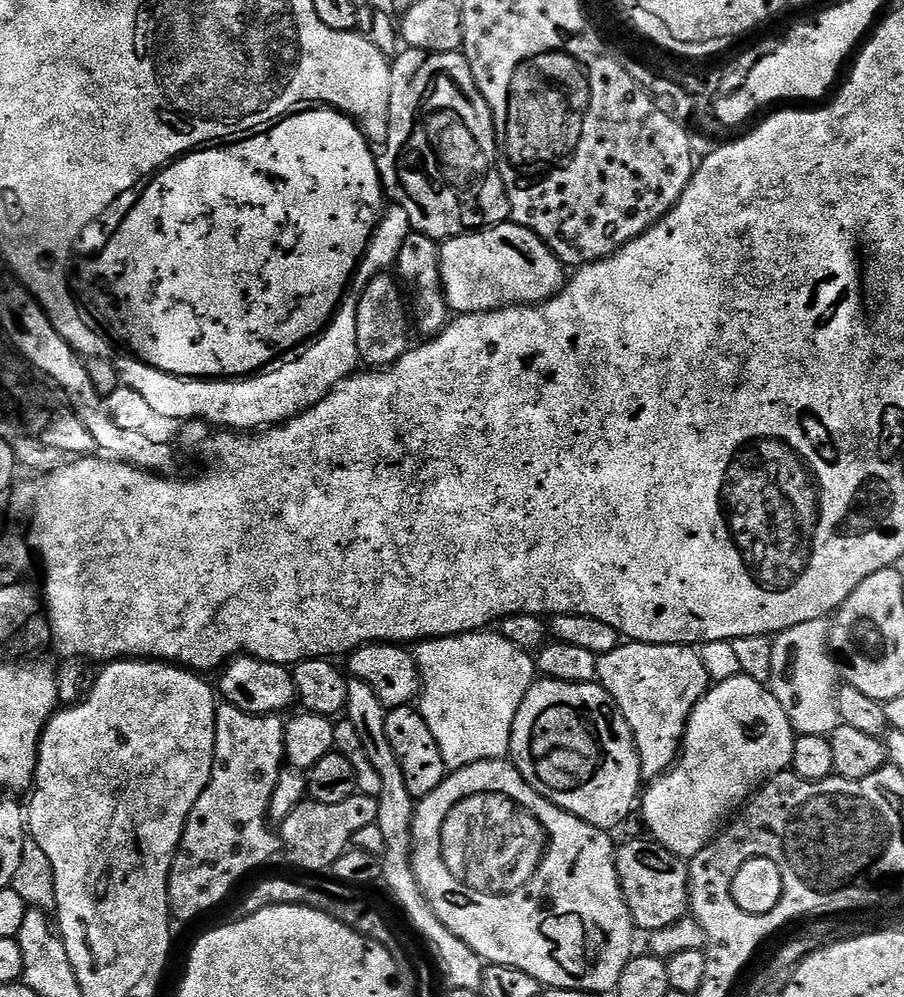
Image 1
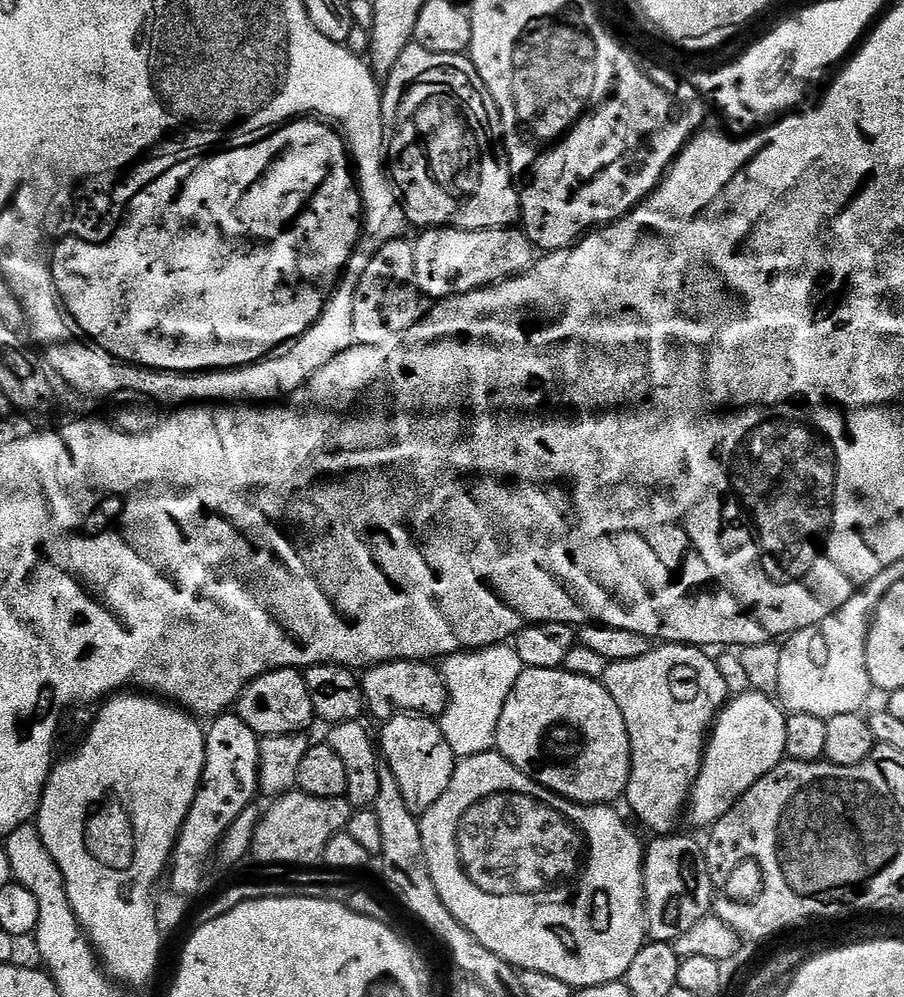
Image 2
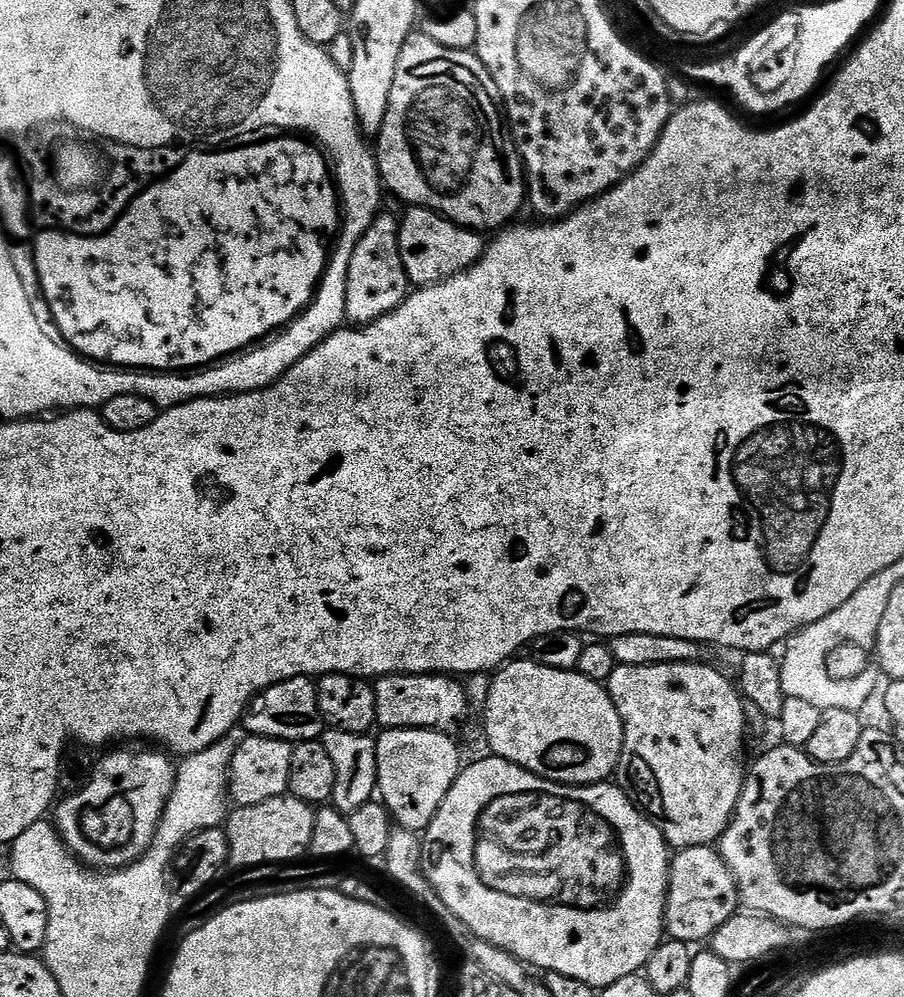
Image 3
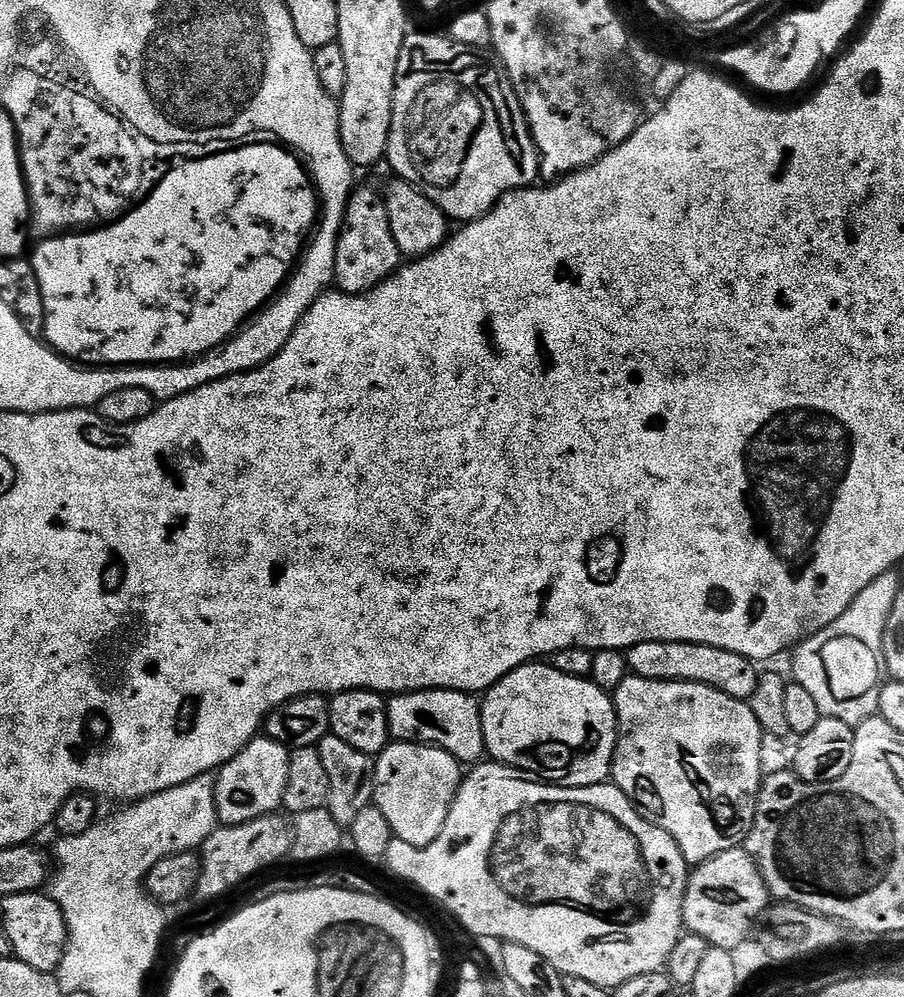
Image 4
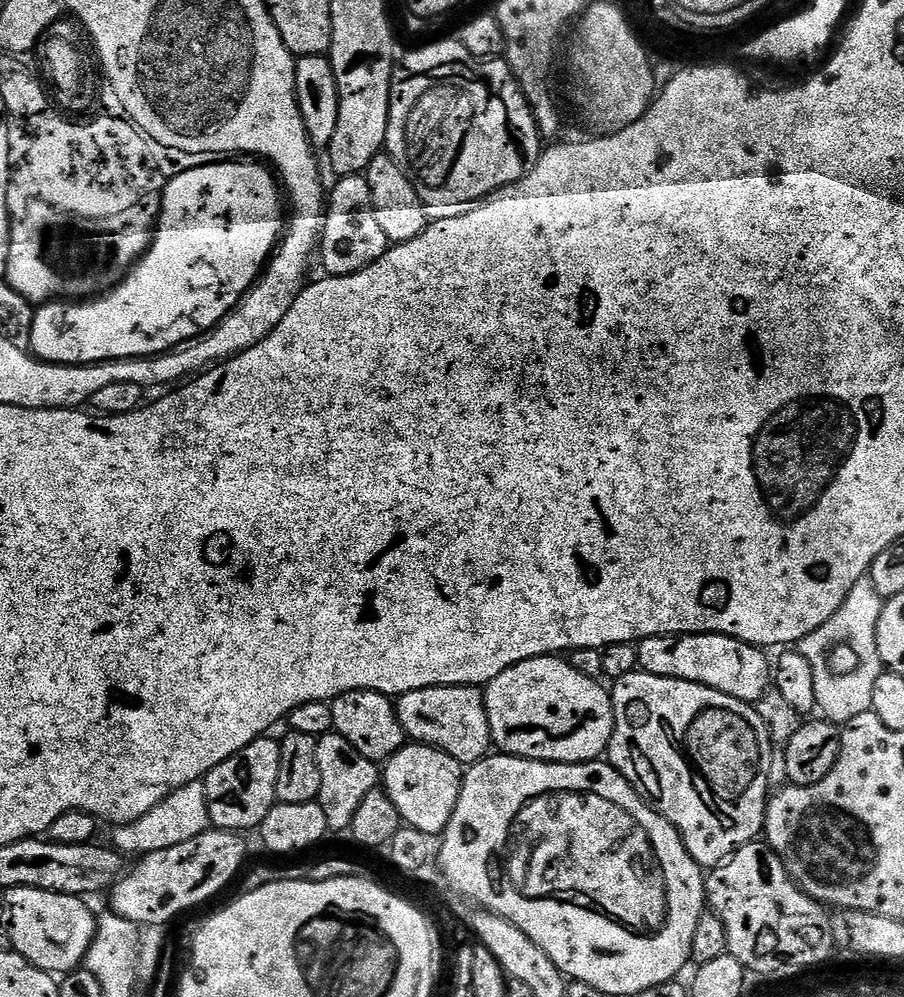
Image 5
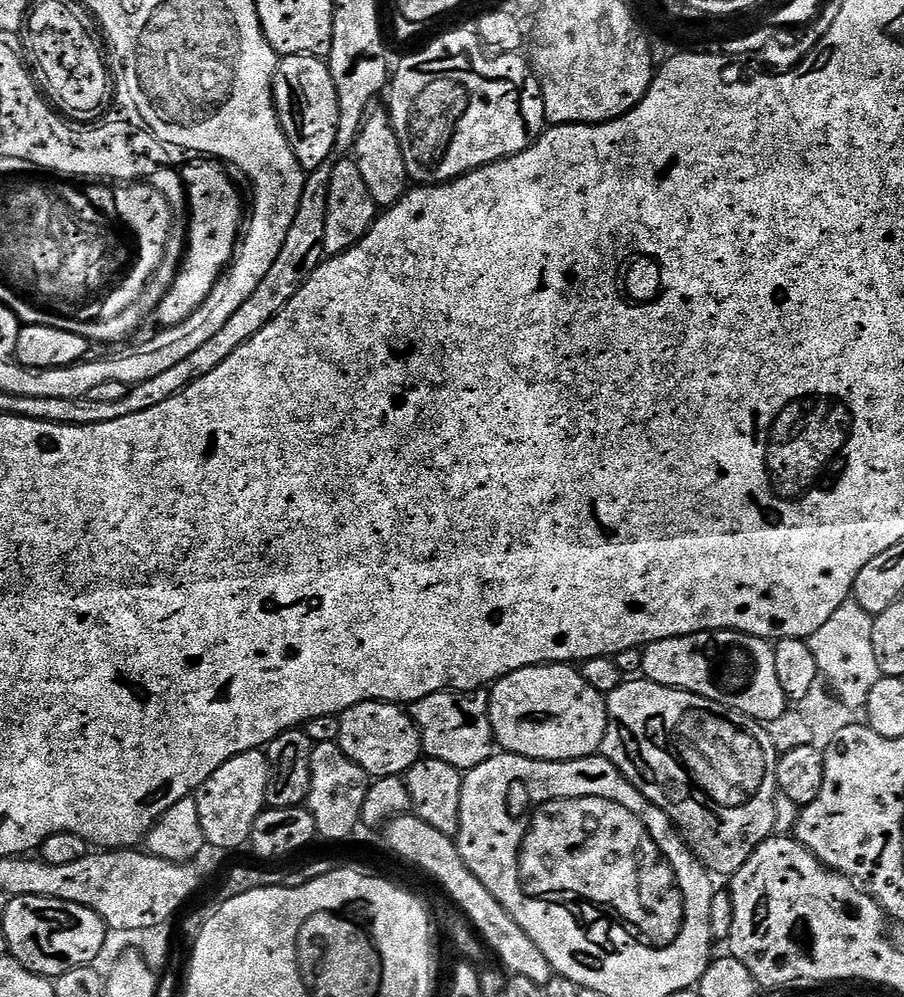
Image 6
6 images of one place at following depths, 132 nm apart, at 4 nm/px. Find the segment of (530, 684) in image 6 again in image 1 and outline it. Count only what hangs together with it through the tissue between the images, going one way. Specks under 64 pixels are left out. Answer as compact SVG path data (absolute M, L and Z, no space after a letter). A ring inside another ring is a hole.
M547 678L537 679L530 686L526 698L522 698L522 706L518 706L518 714L514 718L514 726L512 727L510 760L511 763L516 765L516 769L520 771L524 781L534 790L538 790L538 794L542 794L542 798L554 802L559 808L574 814L578 818L590 822L590 826L613 830L612 828L618 827L635 808L637 811L638 801L642 796L642 777L640 775L640 759L638 758L636 743L634 742L634 734L630 730L626 718L620 712L620 707L614 703L608 691L600 687L599 683L571 684L570 682L558 682L557 680L549 680Z

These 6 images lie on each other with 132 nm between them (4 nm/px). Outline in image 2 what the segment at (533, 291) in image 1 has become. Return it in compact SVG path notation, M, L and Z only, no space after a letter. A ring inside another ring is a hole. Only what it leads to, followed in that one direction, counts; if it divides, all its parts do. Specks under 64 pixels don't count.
M516 226L474 230L473 232L467 232L465 228L425 228L419 235L420 237L412 244L416 285L421 297L428 299L429 296L429 301L432 302L449 300L451 296L461 296L479 288L486 288L489 284L501 284L504 280L522 275L534 263L532 243Z

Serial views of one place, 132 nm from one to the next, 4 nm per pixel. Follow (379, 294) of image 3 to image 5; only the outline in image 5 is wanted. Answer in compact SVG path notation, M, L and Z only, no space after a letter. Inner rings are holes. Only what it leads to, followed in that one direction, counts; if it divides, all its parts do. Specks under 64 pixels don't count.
M367 175L341 176L335 182L337 184L333 188L331 185L330 195L326 200L322 247L318 252L318 260L320 256L324 263L323 271L327 275L349 276L362 270L367 264L374 263L383 252L387 252L390 241L378 218Z

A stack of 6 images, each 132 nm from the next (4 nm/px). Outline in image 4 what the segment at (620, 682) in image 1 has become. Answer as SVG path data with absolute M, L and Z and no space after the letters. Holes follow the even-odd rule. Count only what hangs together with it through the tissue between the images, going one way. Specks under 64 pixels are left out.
M631 674L625 678L622 686L618 686L618 690L614 693L614 703L616 705L616 722L620 735L616 741L616 753L612 759L611 779L614 783L629 796L637 808L647 813L653 824L656 824L662 830L666 830L666 834L670 834L670 838L674 838L678 850L682 850L688 865L704 864L710 858L714 858L726 850L734 850L741 847L747 841L752 829L756 803L760 797L762 777L765 775L762 770L762 738L765 736L765 732L762 730L758 718L754 718L754 710L751 703L735 700L726 695L726 693L719 692L717 688L711 688L698 682L651 680L650 678L642 678Z

